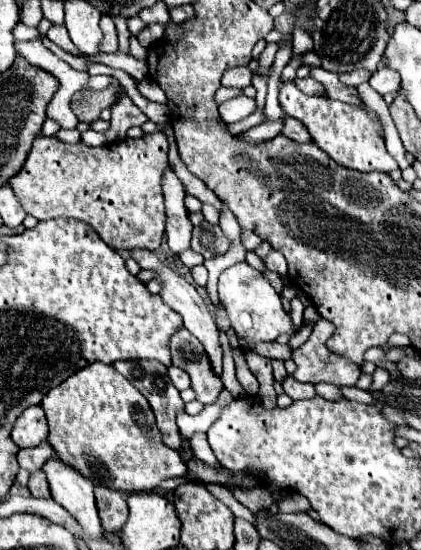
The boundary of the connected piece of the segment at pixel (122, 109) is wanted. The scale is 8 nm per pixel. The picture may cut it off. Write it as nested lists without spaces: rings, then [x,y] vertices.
[[[123,97],[119,103],[113,105],[111,109],[111,127],[107,129],[105,137],[107,137],[107,143],[117,143],[117,141],[123,141],[125,139],[125,131],[129,127],[135,127],[135,125],[143,125],[145,121],[149,121],[143,111],[129,99],[129,97]]]

